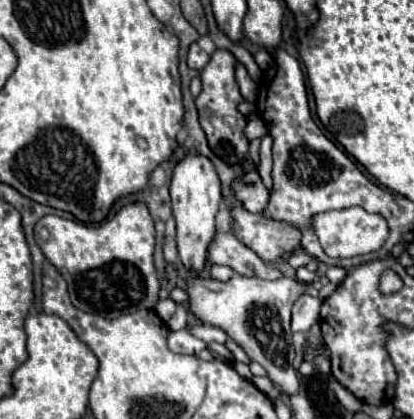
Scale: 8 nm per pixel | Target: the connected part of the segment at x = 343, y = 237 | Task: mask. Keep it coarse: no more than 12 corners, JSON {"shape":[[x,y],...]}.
{"shape":[[361,206],[313,218],[331,258],[375,252],[387,220]]}

